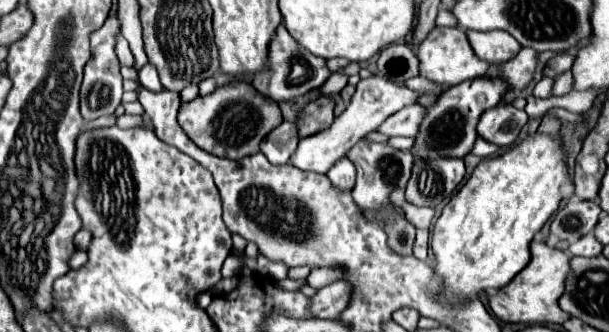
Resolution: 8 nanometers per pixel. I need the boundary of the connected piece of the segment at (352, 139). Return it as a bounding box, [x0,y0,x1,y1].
[291,74,421,174]

